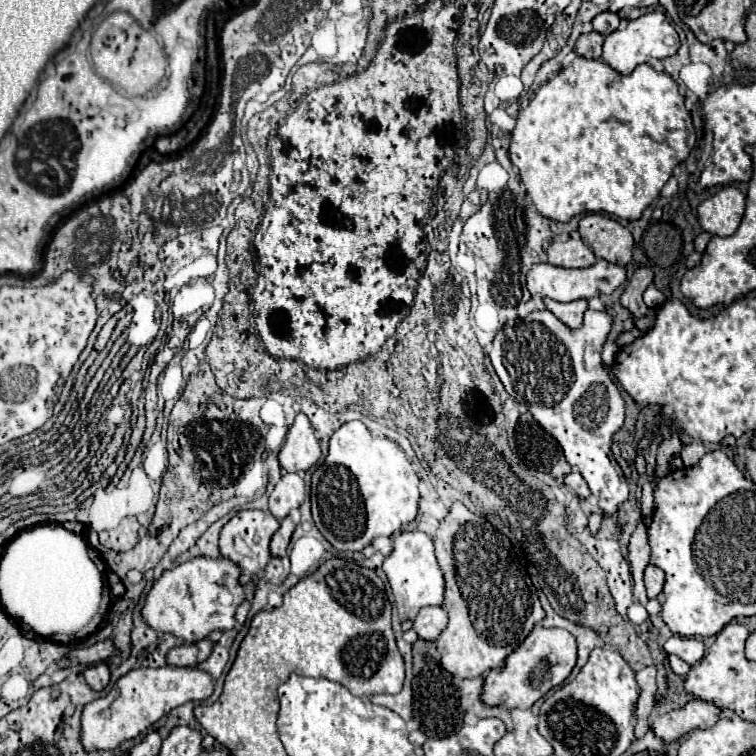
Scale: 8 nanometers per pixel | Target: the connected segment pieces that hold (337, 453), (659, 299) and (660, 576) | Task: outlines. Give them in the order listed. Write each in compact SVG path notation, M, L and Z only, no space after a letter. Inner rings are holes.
M359 420L343 424L329 440L325 462L313 472L311 514L335 550L363 550L377 536L391 536L417 516L419 478L405 452L389 438L373 436Z
M651 284L647 290L645 290L645 294L643 294L643 300L645 300L645 304L649 306L649 308L653 308L653 306L659 306L659 304L663 304L665 302L665 296Z
M649 564L645 568L645 574L643 574L643 580L645 580L645 588L647 588L647 596L649 598L657 598L657 594L661 594L663 590L663 582L665 582L665 574L661 568Z

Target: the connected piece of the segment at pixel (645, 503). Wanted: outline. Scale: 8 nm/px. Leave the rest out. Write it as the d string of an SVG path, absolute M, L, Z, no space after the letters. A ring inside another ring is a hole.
M649 480L643 484L643 496L641 496L641 514L645 522L649 522L651 512L653 512L653 490L651 490L651 480Z

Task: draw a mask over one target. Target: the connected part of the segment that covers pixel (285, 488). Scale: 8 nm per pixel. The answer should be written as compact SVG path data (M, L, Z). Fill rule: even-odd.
M283 474L269 496L269 512L277 520L283 520L293 508L301 506L303 492L305 492L305 484L299 474Z

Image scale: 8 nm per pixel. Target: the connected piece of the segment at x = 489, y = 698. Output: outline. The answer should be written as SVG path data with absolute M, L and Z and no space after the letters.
M537 624L533 632L519 644L517 652L511 652L505 658L505 664L499 670L487 672L483 680L481 702L487 706L505 706L505 708L531 708L539 698L543 698L551 688L563 684L571 674L577 660L575 638L561 628L543 628Z

